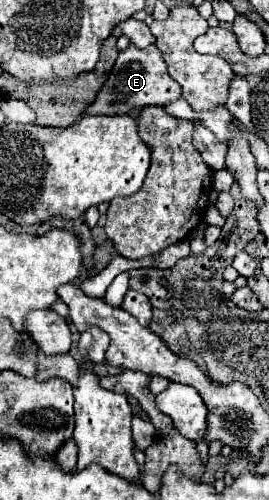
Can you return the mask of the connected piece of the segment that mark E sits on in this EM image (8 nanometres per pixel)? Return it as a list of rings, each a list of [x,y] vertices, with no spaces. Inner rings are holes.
[[[151,44],[147,48],[137,48],[137,46],[127,46],[123,52],[119,52],[117,62],[107,78],[107,82],[103,84],[103,88],[99,90],[95,102],[87,108],[85,114],[93,114],[93,116],[119,116],[119,114],[129,114],[137,108],[143,106],[151,106],[151,104],[161,104],[165,106],[171,100],[177,100],[181,96],[181,88],[175,80],[171,80],[163,54],[161,50]]]

